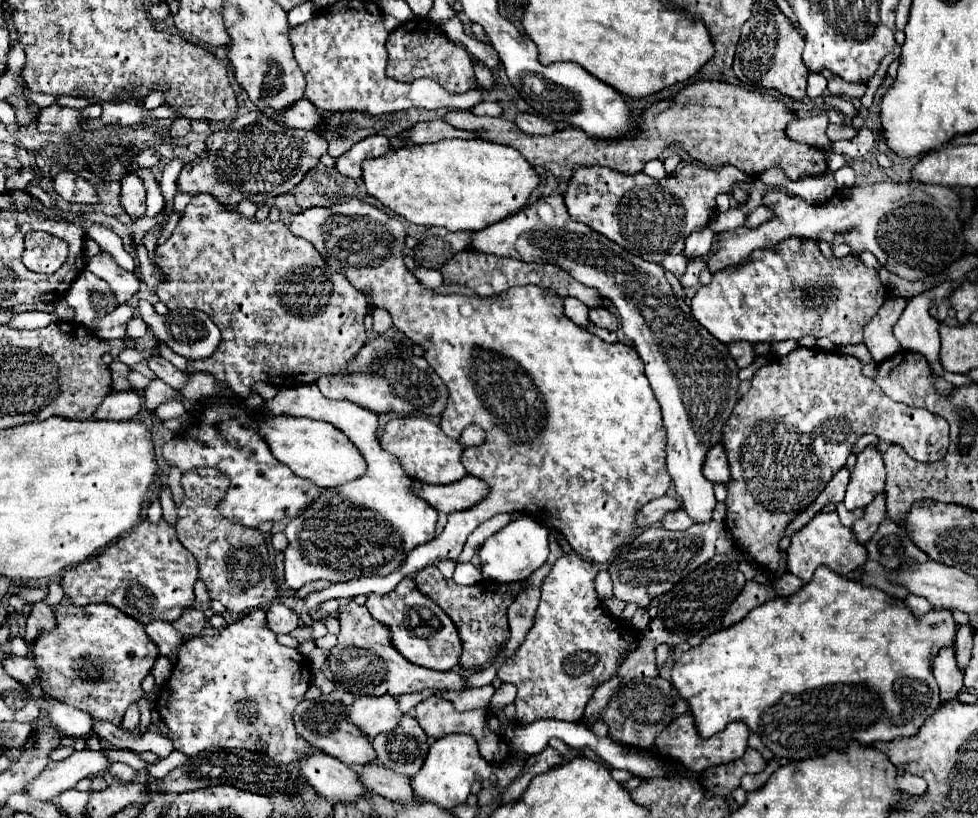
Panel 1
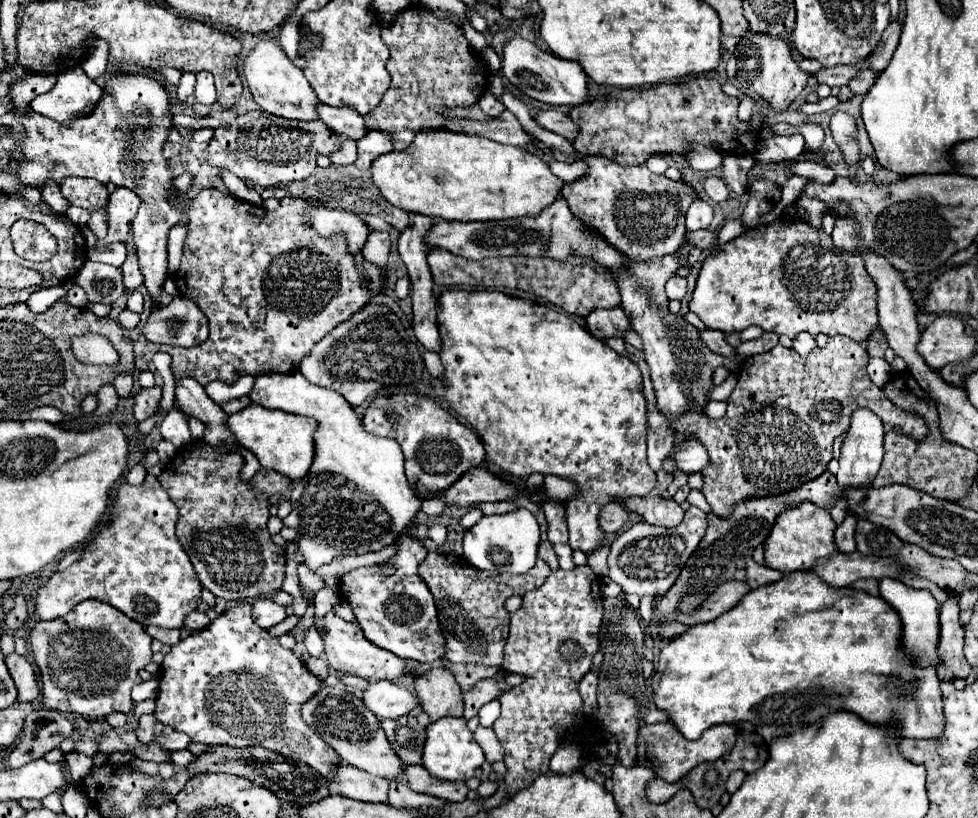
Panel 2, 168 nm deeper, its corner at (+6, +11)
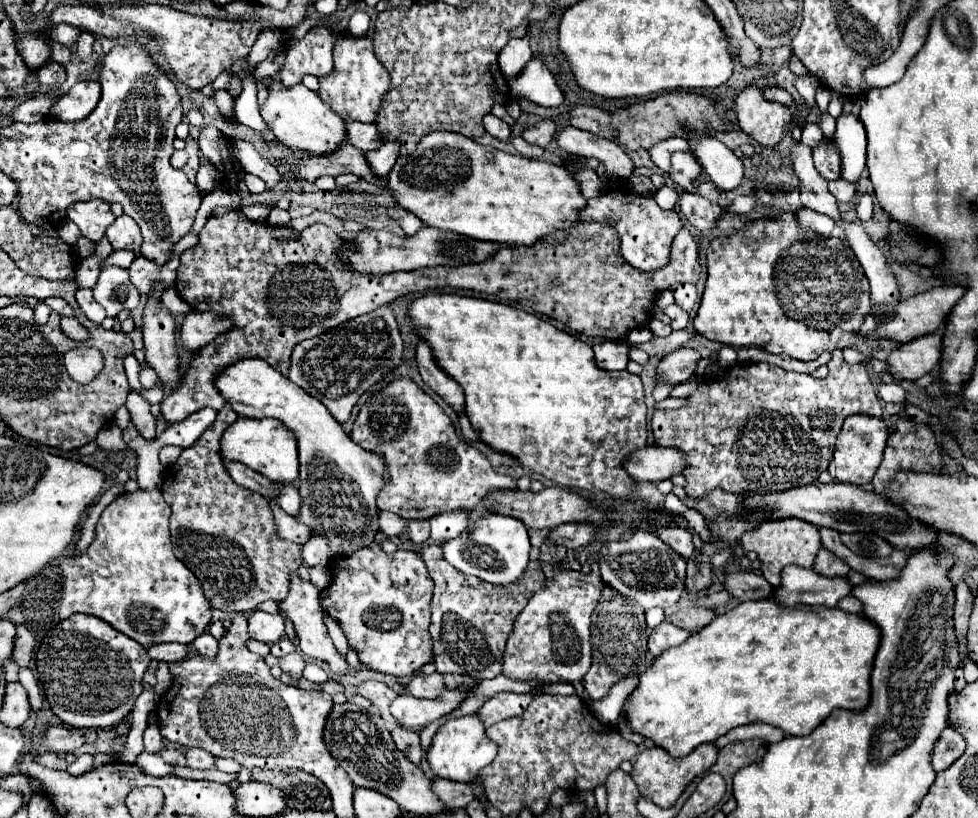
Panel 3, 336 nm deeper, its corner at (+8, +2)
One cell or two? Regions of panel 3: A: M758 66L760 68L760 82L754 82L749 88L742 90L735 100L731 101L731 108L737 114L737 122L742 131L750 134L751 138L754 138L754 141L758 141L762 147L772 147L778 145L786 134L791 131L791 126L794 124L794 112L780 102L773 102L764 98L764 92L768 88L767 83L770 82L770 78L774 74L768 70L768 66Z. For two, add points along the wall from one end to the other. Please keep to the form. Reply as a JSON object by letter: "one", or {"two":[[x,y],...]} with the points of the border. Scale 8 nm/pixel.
{"A":"one"}

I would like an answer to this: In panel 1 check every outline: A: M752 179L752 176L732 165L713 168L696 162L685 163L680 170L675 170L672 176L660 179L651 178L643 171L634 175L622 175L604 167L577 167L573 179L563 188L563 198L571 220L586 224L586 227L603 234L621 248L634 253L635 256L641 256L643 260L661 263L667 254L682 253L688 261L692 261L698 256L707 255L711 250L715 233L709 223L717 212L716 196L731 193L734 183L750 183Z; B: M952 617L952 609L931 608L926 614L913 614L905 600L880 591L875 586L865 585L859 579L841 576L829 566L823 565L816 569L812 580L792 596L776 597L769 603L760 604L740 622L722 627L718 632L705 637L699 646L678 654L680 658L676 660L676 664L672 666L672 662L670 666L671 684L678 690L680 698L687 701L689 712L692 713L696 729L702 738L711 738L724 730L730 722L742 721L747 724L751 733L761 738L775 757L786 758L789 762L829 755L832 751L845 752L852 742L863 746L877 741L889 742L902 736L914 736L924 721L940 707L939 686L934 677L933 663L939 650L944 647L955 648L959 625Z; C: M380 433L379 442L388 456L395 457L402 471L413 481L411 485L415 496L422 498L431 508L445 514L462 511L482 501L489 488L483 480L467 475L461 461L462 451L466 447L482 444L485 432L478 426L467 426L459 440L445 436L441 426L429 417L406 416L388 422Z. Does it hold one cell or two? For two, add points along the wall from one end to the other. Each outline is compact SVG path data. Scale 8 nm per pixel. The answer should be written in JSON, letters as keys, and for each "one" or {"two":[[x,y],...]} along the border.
{"A":{"two":[[708,225],[699,227],[684,241],[682,252]]},"B":"one","C":{"two":[[466,475],[443,484],[426,483],[419,480],[413,481]]}}

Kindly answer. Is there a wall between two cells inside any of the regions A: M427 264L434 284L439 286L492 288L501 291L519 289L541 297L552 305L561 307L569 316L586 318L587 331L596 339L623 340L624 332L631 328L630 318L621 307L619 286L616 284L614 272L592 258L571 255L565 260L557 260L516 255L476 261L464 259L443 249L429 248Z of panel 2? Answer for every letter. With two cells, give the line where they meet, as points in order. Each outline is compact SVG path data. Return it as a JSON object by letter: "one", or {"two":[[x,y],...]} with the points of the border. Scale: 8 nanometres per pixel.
{"A":{"two":[[620,306],[593,309],[586,318]]}}

